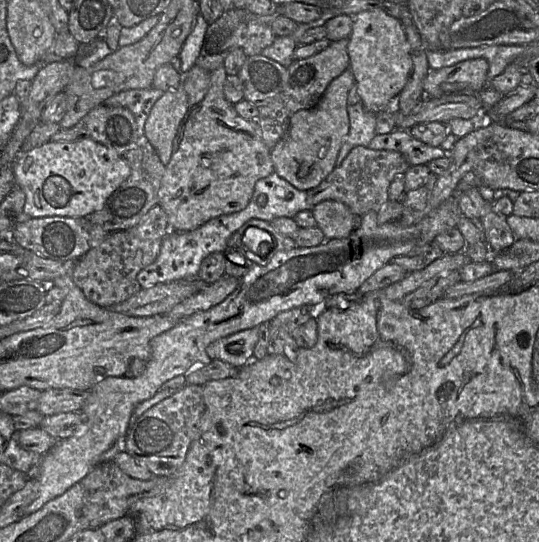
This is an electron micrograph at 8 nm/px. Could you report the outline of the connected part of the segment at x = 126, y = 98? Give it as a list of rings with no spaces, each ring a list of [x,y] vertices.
[[[153,86],[144,89],[124,90],[107,98],[103,104],[128,108],[134,115],[139,137],[144,134],[144,125],[155,102],[163,91]]]

